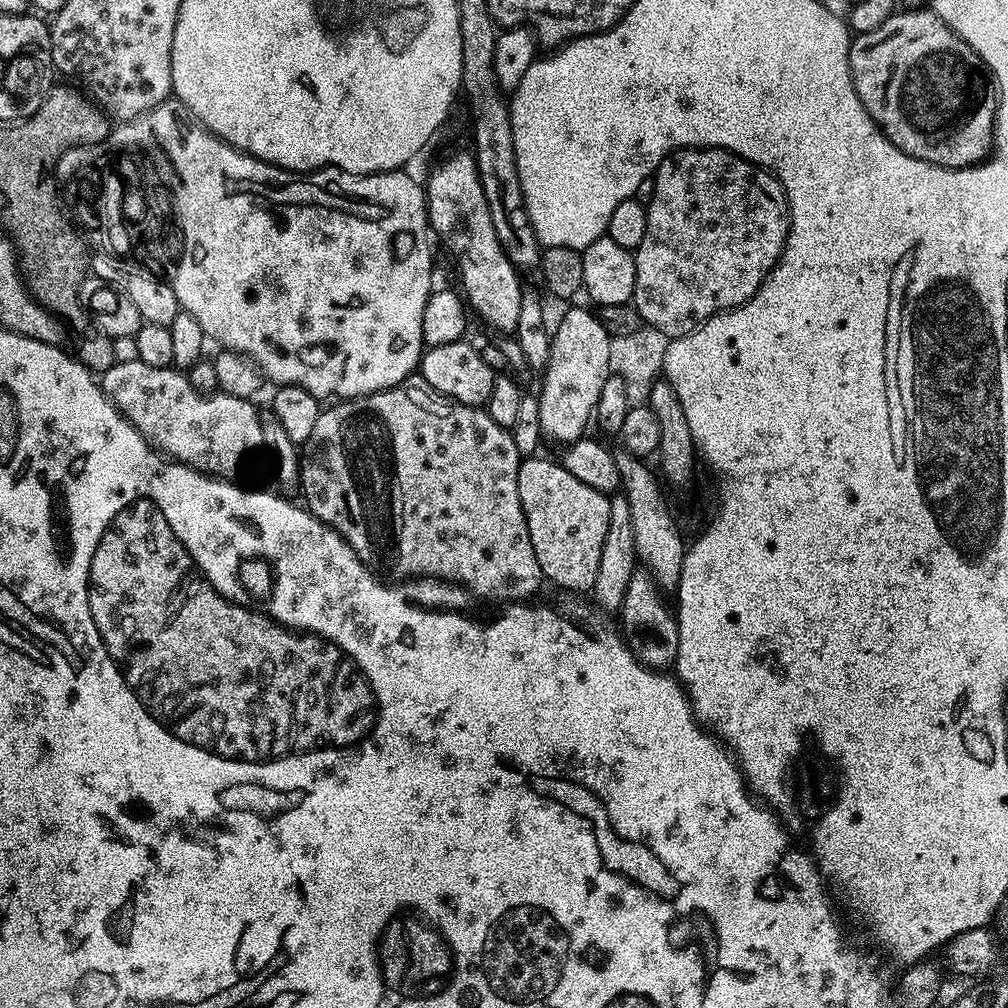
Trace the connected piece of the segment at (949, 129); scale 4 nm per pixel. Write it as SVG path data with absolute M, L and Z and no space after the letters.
M925 10L899 16L895 17L896 29L889 36L873 44L868 44L869 37L864 34L857 35L851 41L847 61L862 106L899 152L928 164L937 164L940 168L979 165L985 159L984 151L988 143L991 145L994 140L994 100L992 104L991 96L995 97L998 92L986 61L935 12Z

